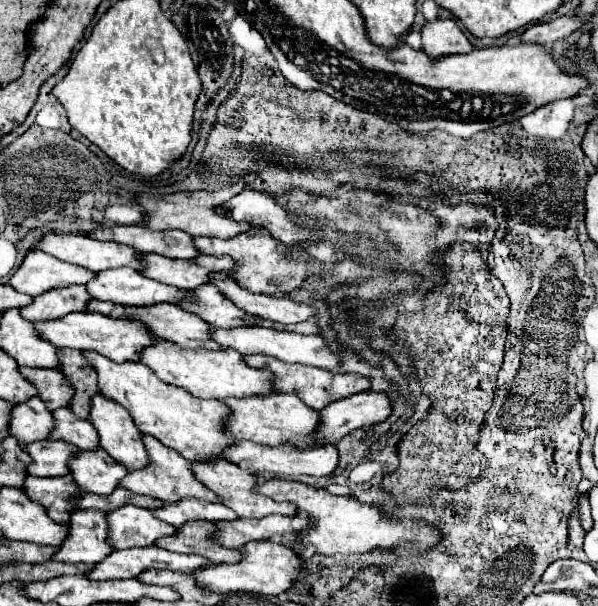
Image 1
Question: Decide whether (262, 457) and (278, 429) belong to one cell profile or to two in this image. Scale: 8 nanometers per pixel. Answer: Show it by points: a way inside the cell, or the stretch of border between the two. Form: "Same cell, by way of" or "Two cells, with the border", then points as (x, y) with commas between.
Two cells, with the border (238, 442), (250, 441), (266, 445), (267, 447), (280, 447), (281, 445), (289, 444), (299, 451), (317, 448), (322, 444)

